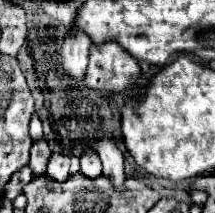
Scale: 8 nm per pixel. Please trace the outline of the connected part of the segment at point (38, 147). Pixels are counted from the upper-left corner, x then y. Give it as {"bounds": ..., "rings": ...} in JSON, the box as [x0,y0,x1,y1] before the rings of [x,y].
{"bounds":[28,139,52,176],"rings":[[[40,139],[40,141],[36,141],[32,145],[28,165],[32,169],[34,176],[40,176],[46,173],[46,163],[48,163],[50,155],[52,155],[52,151],[48,149],[48,143],[44,139]]]}

